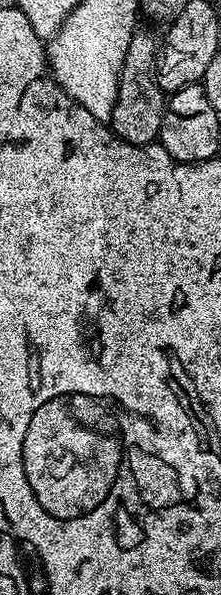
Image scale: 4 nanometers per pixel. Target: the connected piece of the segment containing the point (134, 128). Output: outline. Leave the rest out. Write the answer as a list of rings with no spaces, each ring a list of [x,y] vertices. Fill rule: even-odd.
[[[144,30],[133,34],[125,53],[120,74],[119,92],[109,124],[114,134],[136,146],[152,145],[159,137],[162,116],[165,114],[166,97],[156,82],[156,60],[159,53],[157,40]]]

